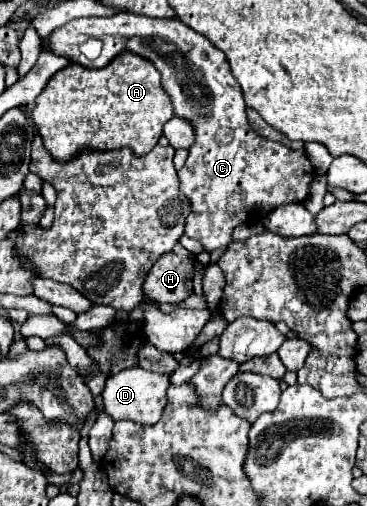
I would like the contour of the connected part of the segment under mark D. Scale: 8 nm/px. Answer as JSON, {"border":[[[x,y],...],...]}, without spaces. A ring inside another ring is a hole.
{"border":[[[131,367],[107,377],[101,397],[113,421],[125,419],[139,425],[155,425],[161,419],[163,407],[167,403],[167,387],[169,387],[169,375],[145,371],[143,367]]]}

